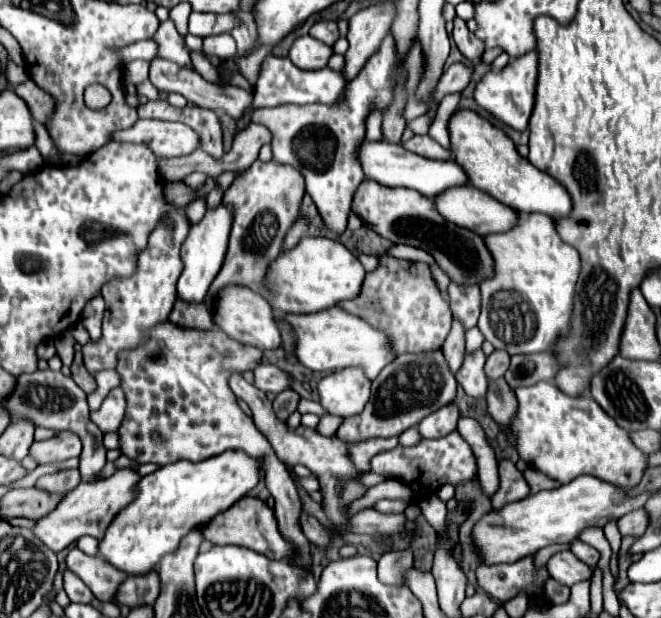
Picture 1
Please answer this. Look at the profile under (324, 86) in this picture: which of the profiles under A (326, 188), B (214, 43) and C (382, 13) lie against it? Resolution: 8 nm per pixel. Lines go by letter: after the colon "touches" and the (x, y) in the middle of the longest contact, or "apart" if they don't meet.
A: touches (304, 104)
B: apart
C: touches (342, 76)

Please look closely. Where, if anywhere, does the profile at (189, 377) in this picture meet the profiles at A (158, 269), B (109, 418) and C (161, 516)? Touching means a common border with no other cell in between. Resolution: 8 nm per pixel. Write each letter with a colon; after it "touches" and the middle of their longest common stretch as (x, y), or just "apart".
A: touches (141, 345)
B: touches (126, 407)
C: touches (218, 454)

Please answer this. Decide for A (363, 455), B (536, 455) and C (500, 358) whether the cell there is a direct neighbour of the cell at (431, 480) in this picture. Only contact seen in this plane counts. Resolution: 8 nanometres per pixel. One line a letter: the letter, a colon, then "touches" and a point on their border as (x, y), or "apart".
A: touches (379, 453)
B: apart
C: apart

